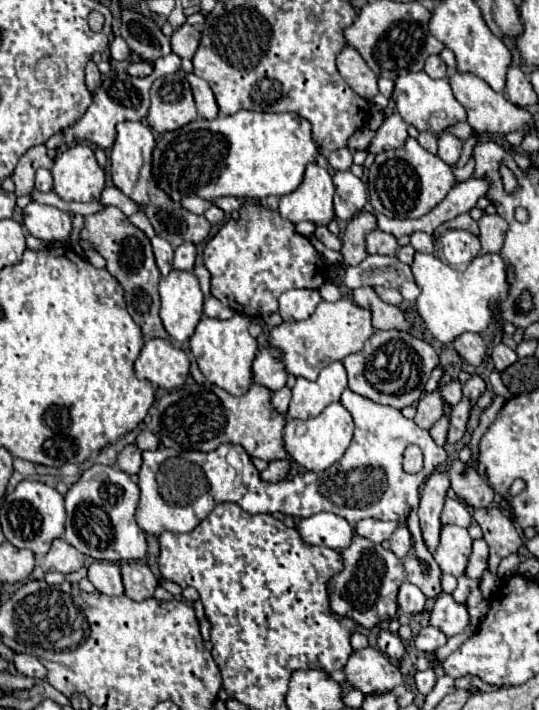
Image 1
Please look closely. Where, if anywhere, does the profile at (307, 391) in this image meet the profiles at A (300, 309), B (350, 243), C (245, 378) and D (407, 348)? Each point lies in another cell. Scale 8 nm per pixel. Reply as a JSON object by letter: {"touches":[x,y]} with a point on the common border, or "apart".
{"A":"apart","B":"apart","C":"apart","D":{"touches":[346,373]}}

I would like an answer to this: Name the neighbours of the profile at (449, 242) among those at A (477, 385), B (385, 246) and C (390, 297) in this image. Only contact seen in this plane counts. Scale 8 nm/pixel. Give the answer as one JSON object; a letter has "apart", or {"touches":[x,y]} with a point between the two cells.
{"A":"apart","B":"apart","C":"apart"}

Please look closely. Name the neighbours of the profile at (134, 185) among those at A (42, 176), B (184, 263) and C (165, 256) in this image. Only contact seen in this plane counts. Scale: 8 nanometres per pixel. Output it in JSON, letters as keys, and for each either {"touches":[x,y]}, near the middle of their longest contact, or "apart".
{"A":"apart","B":{"touches":[186,242]},"C":{"touches":[165,240]}}

